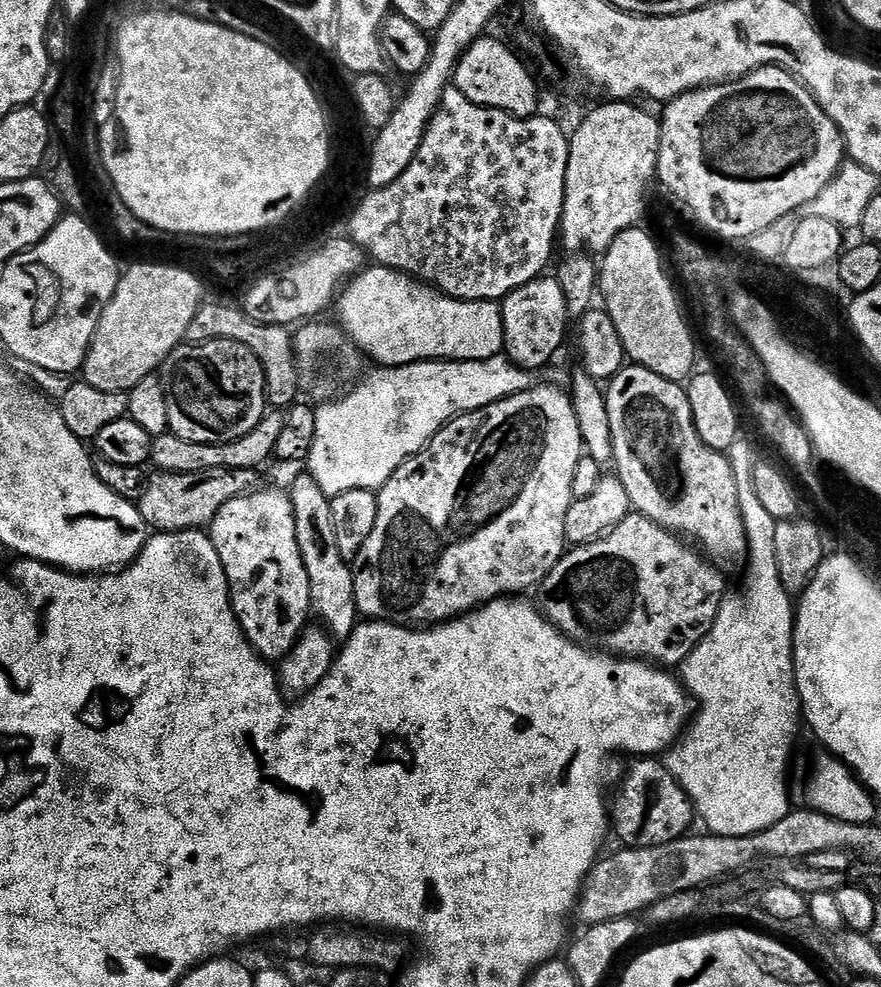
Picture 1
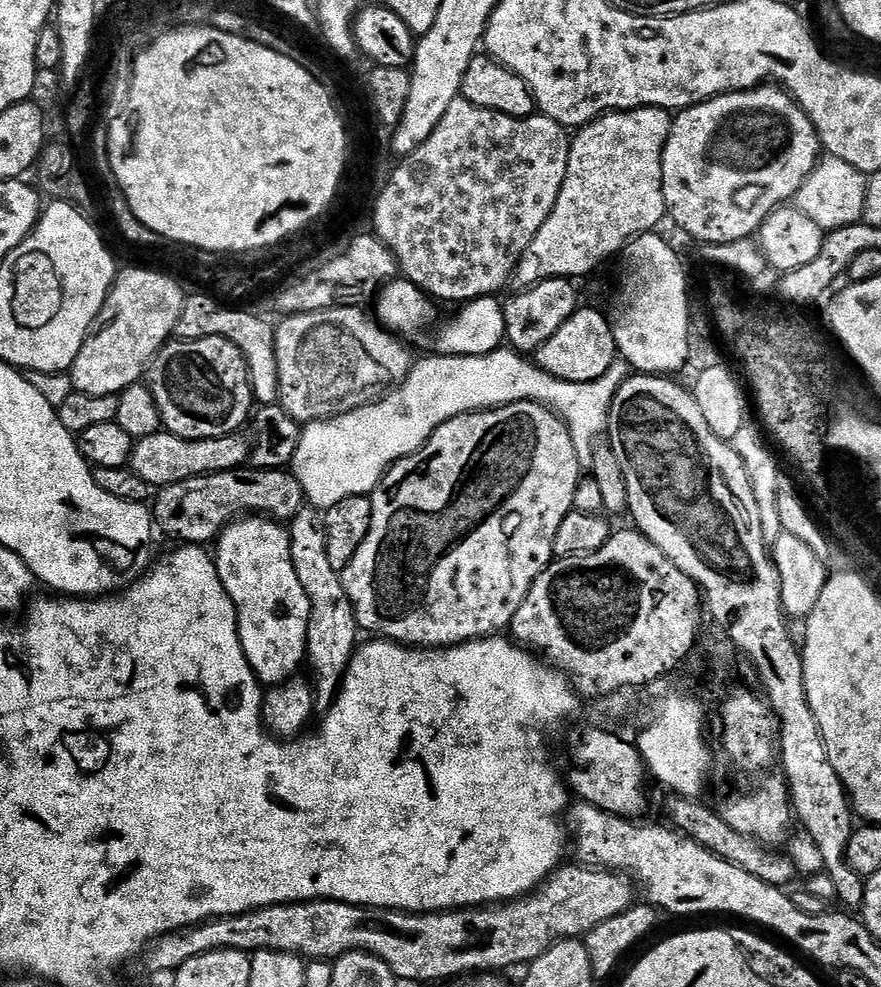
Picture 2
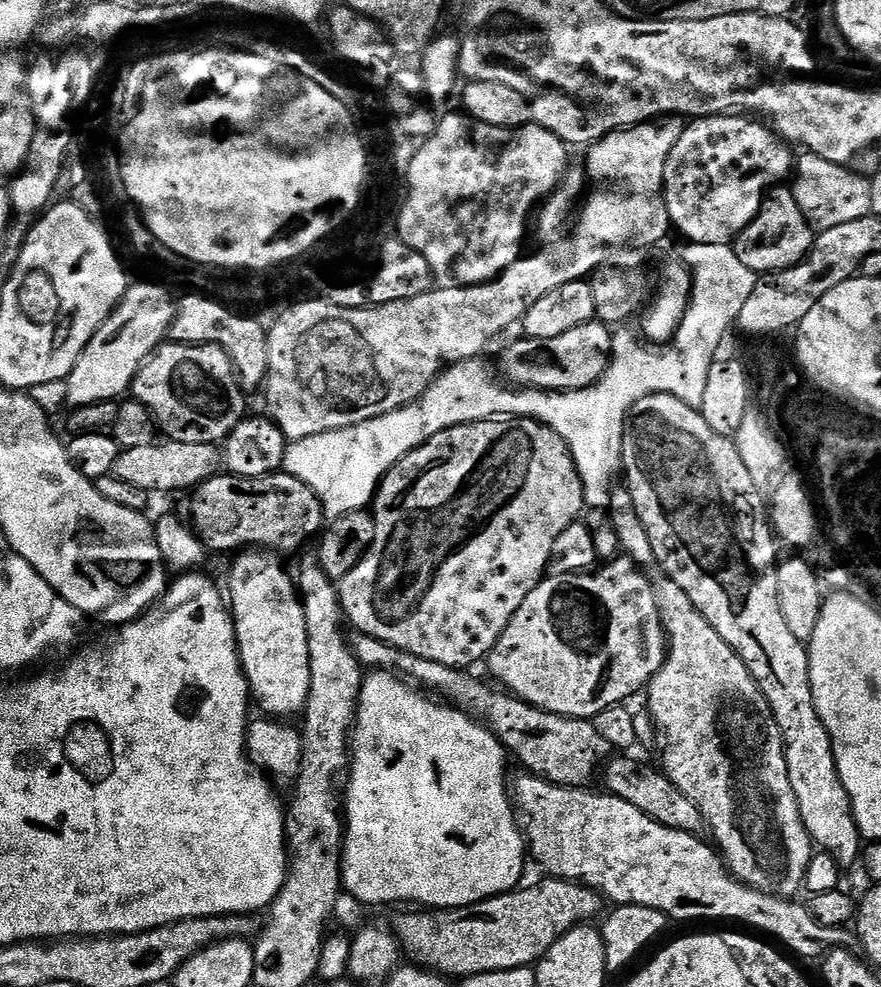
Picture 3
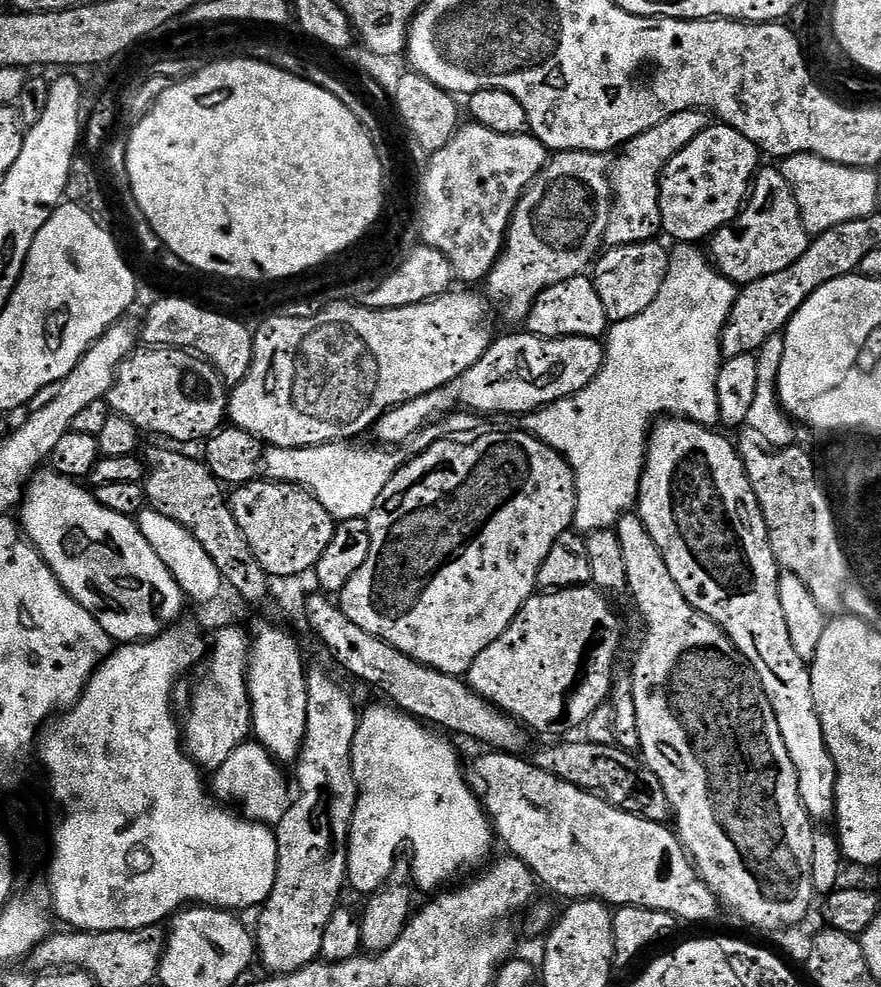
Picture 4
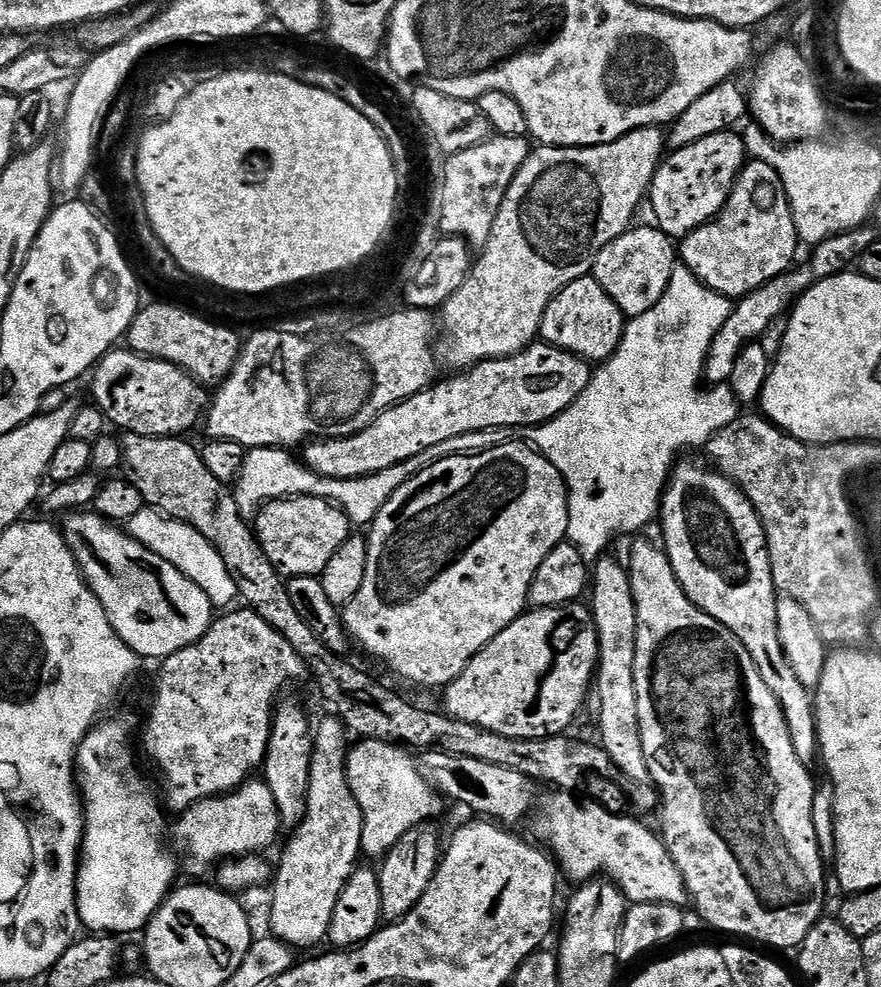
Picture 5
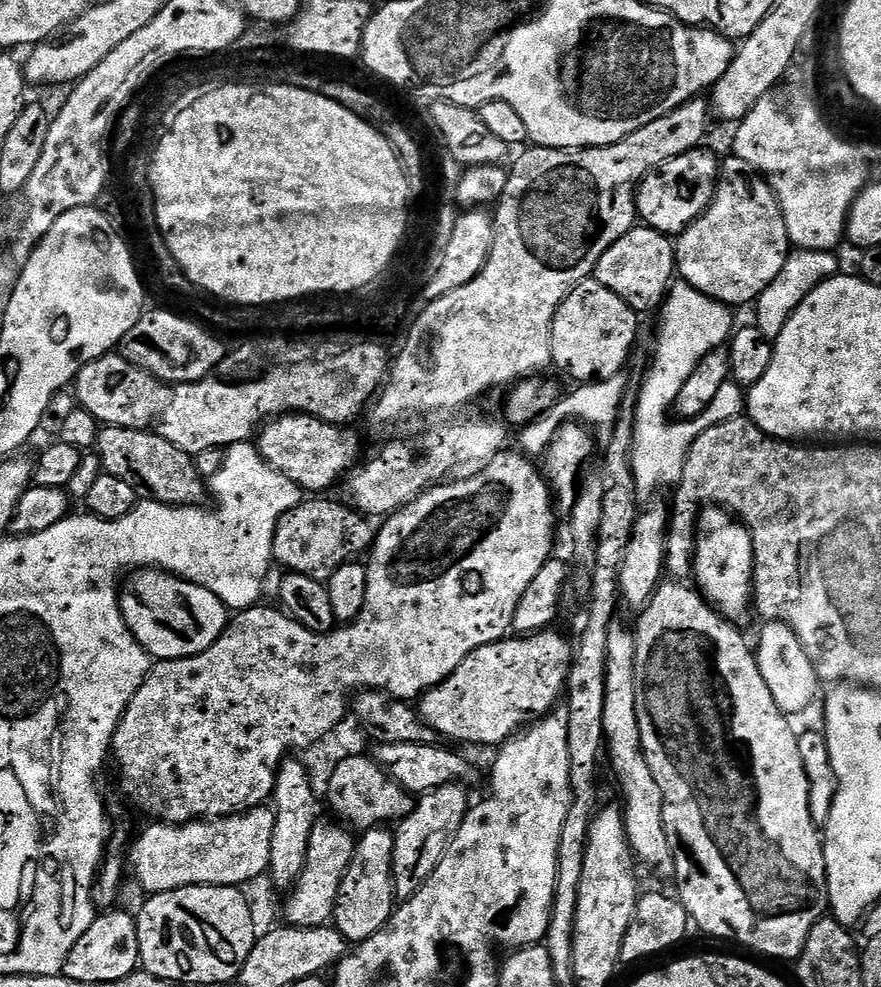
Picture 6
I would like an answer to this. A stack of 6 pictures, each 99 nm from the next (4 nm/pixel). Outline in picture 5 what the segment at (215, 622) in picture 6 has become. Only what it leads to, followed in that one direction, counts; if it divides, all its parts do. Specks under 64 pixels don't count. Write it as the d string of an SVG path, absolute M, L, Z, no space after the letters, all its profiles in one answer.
M73 511L67 519L69 520L62 524L64 540L74 554L88 589L96 595L98 602L102 602L106 618L110 618L110 626L114 626L118 638L122 638L122 642L126 642L126 646L130 646L130 650L134 650L137 657L149 656L156 660L155 662L163 661L165 656L178 654L178 650L186 650L186 646L198 642L202 634L210 630L214 619L213 597L204 593L207 592L205 585L187 580L182 570L166 562L166 558L154 554L154 550L139 544L123 527L103 520L95 511Z

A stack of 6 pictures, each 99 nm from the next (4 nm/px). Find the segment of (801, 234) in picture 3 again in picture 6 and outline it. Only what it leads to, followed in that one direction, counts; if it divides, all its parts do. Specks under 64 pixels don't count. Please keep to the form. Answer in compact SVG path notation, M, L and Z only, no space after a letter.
M734 154L729 155L728 161L725 159L721 163L720 179L716 181L716 193L711 206L680 233L674 247L679 279L719 304L729 306L751 305L756 302L781 273L790 253L786 218L782 218L782 210L774 190L756 168L750 166L750 162L742 162L742 158Z

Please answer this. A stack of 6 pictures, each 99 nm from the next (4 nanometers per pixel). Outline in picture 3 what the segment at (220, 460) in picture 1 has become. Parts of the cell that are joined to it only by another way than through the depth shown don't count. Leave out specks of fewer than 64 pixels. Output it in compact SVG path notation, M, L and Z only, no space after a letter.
M169 439L161 442L121 449L110 474L120 478L122 482L130 482L143 492L155 494L155 492L180 492L183 488L191 490L221 471L220 448L215 444L178 442Z

